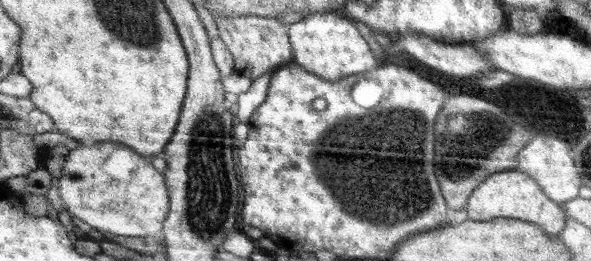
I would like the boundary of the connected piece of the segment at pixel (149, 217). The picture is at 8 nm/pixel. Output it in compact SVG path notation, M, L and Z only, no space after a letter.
M113 142L75 148L66 158L59 178L59 194L63 207L75 218L97 230L119 236L162 236L163 220L167 218L167 212L171 212L171 195L163 174L147 162L147 158Z

